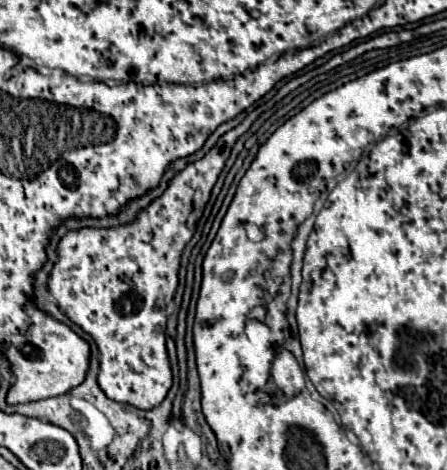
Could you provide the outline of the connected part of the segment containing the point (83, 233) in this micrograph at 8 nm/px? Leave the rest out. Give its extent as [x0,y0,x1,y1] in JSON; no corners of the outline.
[47,54,344,411]

